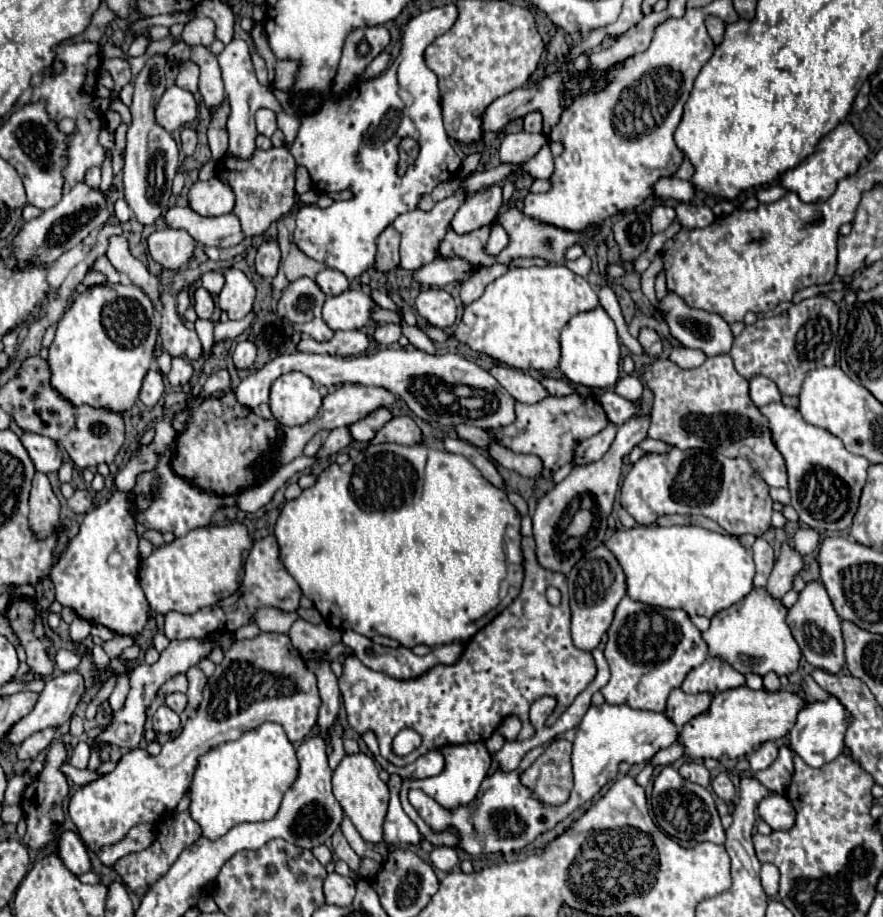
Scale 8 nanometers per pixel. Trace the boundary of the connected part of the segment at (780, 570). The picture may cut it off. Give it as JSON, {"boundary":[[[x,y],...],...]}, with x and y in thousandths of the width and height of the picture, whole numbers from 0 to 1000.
{"boundary":[[[887,591],[884,604],[869,635],[869,646],[875,652],[887,652],[894,643],[898,643],[898,632],[907,622],[909,622],[909,606],[894,591]]]}

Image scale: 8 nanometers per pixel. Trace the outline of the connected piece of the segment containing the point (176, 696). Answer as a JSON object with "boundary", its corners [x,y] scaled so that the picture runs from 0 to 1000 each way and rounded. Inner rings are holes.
{"boundary":[[[196,755],[196,757],[189,759],[189,770],[194,774],[198,774],[200,779],[205,779],[210,774],[210,770],[212,770],[212,759],[205,757],[205,755]]]}

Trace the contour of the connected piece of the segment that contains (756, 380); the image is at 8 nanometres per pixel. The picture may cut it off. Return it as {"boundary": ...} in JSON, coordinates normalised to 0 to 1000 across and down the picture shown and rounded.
{"boundary":[[[853,410],[848,414],[848,432],[851,432],[853,441],[857,441],[857,445],[866,443],[871,438],[884,436],[884,430],[882,430],[882,423],[878,421],[878,417],[866,410]]]}

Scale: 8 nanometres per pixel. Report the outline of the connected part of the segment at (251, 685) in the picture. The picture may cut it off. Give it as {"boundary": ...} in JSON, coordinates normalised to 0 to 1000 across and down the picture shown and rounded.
{"boundary":[[[291,691],[284,698],[262,702],[230,752],[228,770],[212,785],[205,800],[182,814],[180,824],[169,824],[166,818],[153,816],[135,829],[128,842],[96,855],[80,870],[78,890],[96,923],[103,929],[112,929],[117,923],[139,916],[151,901],[178,896],[196,888],[203,872],[214,862],[223,827],[250,809],[268,807],[298,787],[318,790],[330,811],[341,809],[354,796],[354,781],[357,772],[361,772],[361,763],[359,742],[348,731],[325,691]]]}

